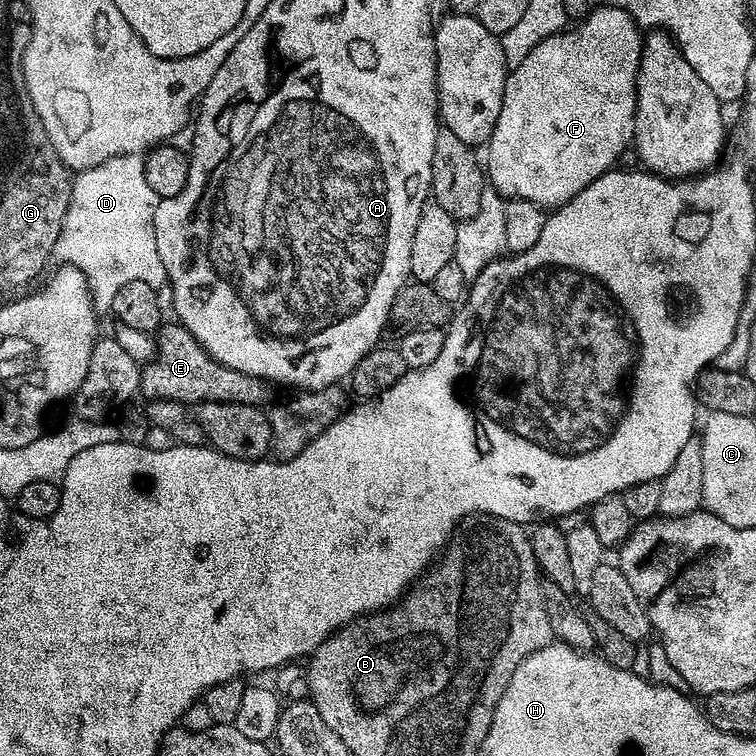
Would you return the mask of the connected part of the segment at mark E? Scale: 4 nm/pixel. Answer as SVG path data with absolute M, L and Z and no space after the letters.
M178 322L165 323L155 337L155 356L143 365L140 392L149 401L169 400L183 406L204 402L234 402L235 404L267 405L269 385L256 376L247 376L228 366L222 366Z

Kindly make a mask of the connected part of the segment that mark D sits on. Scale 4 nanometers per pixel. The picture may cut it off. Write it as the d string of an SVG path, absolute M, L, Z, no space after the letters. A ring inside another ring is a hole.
M131 152L106 158L98 166L75 173L54 256L61 265L77 268L85 276L97 313L111 313L114 294L126 282L146 282L157 290L165 287L166 266L158 258L154 238L157 203L154 190L146 183L143 155Z

